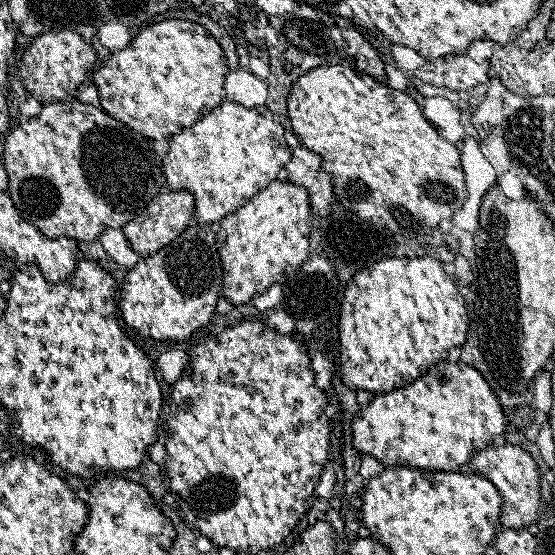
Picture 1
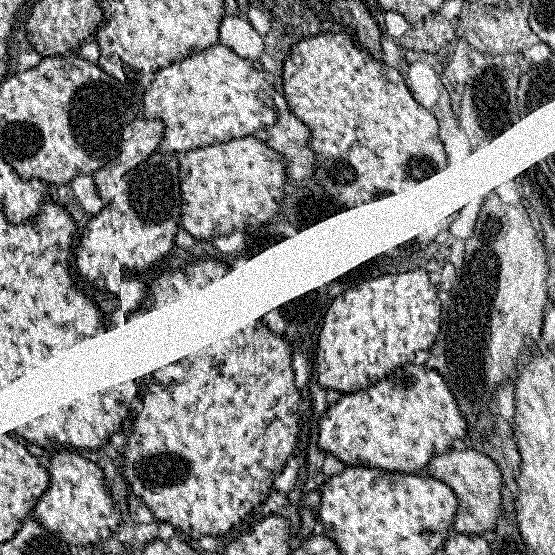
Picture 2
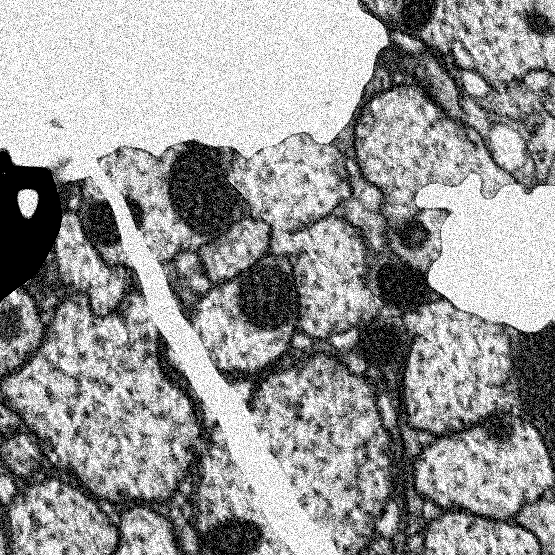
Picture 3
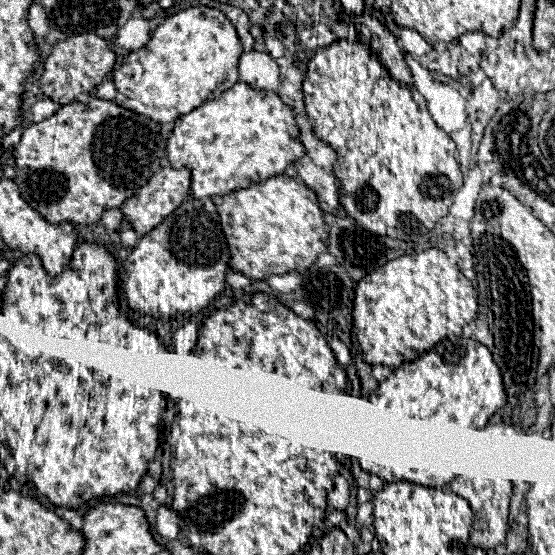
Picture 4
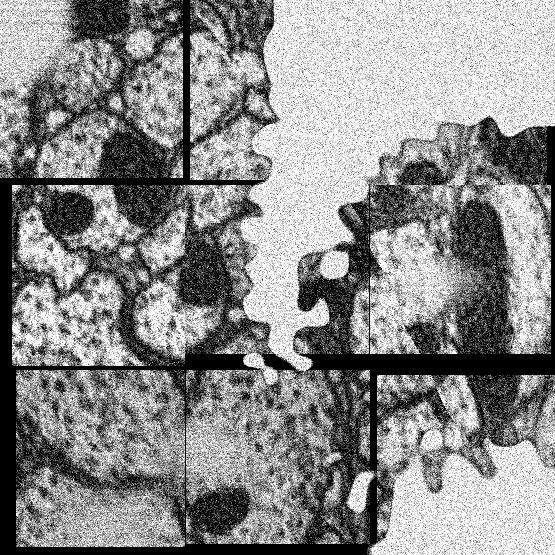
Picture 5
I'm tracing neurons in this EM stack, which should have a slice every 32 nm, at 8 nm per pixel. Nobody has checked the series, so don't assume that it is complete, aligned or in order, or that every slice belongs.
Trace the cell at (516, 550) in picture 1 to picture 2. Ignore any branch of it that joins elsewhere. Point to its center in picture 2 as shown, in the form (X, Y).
(468, 551)

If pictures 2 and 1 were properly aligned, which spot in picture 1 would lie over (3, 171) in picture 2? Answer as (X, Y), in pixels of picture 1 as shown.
(27, 231)

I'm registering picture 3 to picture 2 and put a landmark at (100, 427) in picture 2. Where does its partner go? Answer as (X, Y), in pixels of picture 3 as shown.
(170, 476)

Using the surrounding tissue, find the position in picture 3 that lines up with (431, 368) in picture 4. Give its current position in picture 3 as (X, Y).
(475, 441)

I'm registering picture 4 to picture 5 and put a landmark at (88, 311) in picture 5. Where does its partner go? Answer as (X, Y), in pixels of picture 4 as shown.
(82, 292)

